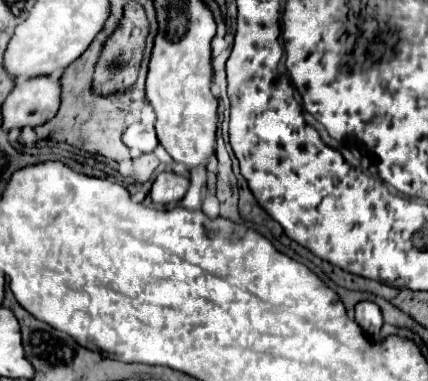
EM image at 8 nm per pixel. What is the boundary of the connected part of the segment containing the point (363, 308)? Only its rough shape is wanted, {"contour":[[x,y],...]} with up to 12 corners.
{"contour":[[374,302],[356,304],[356,322],[368,340],[384,324]]}

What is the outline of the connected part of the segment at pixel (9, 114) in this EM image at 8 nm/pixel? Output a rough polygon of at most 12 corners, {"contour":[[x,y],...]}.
{"contour":[[38,76],[14,86],[2,104],[6,132],[56,116],[60,82]]}

